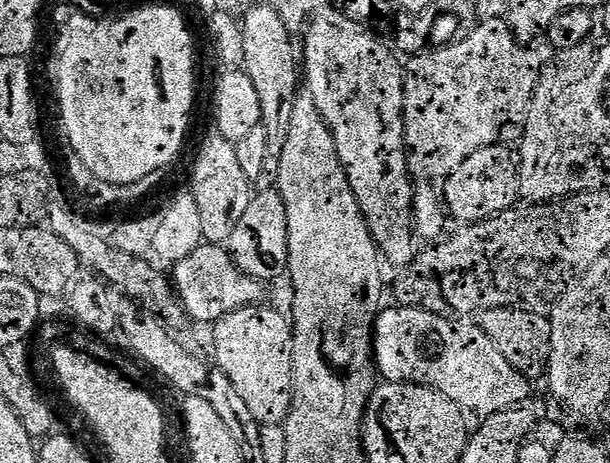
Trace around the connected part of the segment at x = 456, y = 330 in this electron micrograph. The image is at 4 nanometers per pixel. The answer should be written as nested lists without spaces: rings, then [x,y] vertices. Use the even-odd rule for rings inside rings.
[[[394,304],[391,310],[383,309],[374,319],[372,331],[377,373],[381,377],[383,374],[386,382],[411,382],[414,386],[432,388],[457,404],[459,410],[471,410],[477,416],[489,416],[501,410],[513,410],[519,404],[526,404],[530,398],[531,379],[519,374],[478,324],[469,326],[466,322],[469,321],[455,320],[445,313],[433,314],[421,306]]]

